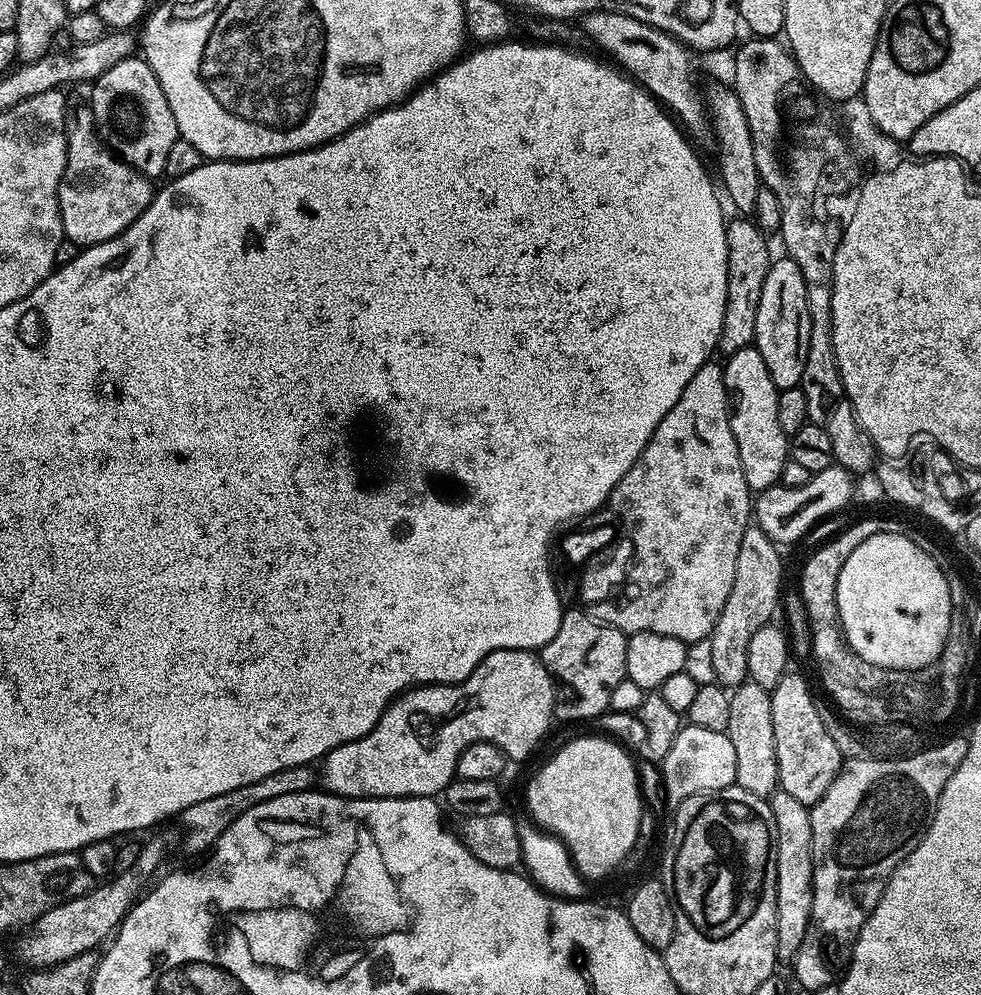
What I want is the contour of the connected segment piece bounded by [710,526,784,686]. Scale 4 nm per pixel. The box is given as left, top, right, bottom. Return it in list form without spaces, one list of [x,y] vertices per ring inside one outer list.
[[[750,526],[746,530],[746,534],[742,534],[742,546],[738,546],[738,562],[734,565],[734,586],[730,586],[730,598],[726,598],[726,606],[722,606],[722,614],[718,614],[718,622],[714,626],[712,635],[710,637],[712,645],[714,646],[714,674],[717,681],[724,686],[739,686],[749,679],[748,671],[750,671],[750,665],[747,662],[747,651],[750,647],[750,640],[754,637],[754,634],[758,632],[760,627],[769,625],[769,622],[773,619],[772,615],[777,615],[778,609],[782,604],[782,587],[780,583],[784,580],[784,564],[780,561],[781,549],[778,547],[776,541],[769,538],[763,530],[758,527]]]

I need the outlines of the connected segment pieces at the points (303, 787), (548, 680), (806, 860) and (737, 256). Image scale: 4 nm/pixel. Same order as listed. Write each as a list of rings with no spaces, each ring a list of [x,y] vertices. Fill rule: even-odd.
[[[313,765],[286,766],[286,770],[277,770],[267,778],[259,779],[258,782],[248,786],[239,787],[236,790],[227,791],[226,794],[218,794],[215,798],[206,798],[205,801],[196,802],[181,813],[180,820],[193,831],[189,834],[186,842],[194,852],[203,853],[216,843],[218,837],[225,832],[235,818],[240,817],[246,810],[261,805],[273,798],[282,798],[282,794],[302,794],[313,791],[318,784],[318,772]]]
[[[499,648],[496,652],[491,652],[489,656],[484,658],[479,666],[468,675],[462,683],[451,686],[417,686],[399,696],[388,705],[388,708],[382,714],[382,718],[374,726],[374,730],[370,730],[366,735],[354,740],[346,742],[342,746],[338,746],[333,752],[328,753],[322,761],[322,784],[327,791],[334,796],[351,796],[353,800],[381,800],[382,798],[398,798],[399,796],[431,796],[439,797],[445,791],[448,784],[451,783],[456,776],[456,767],[458,766],[458,758],[462,754],[462,750],[466,750],[466,746],[470,746],[479,740],[490,742],[494,746],[498,746],[503,750],[509,761],[524,760],[536,747],[540,744],[540,739],[548,732],[548,727],[552,724],[552,707],[556,704],[556,688],[554,677],[548,673],[546,666],[540,661],[539,655],[535,651],[525,650],[523,648]]]
[[[782,790],[772,793],[770,803],[776,823],[776,955],[788,962],[812,920],[812,814],[809,805]]]
[[[735,218],[727,221],[726,246],[728,247],[728,289],[726,314],[722,318],[719,351],[731,354],[749,347],[756,339],[758,298],[762,298],[762,282],[772,265],[773,253],[768,253],[768,240],[759,224],[752,218]]]

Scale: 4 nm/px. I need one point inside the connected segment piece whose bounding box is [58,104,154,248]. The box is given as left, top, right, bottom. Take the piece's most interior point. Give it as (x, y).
(100, 195)

